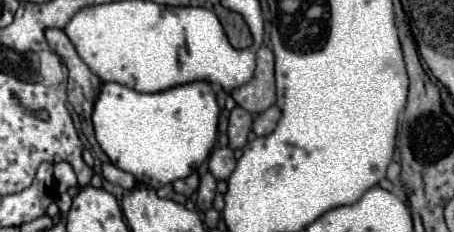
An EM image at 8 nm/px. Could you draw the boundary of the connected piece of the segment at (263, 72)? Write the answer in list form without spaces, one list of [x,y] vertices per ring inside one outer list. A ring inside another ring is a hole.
[[[261,47],[257,51],[257,69],[249,83],[231,91],[235,103],[249,113],[263,113],[275,103],[275,77],[273,77],[273,51]]]

